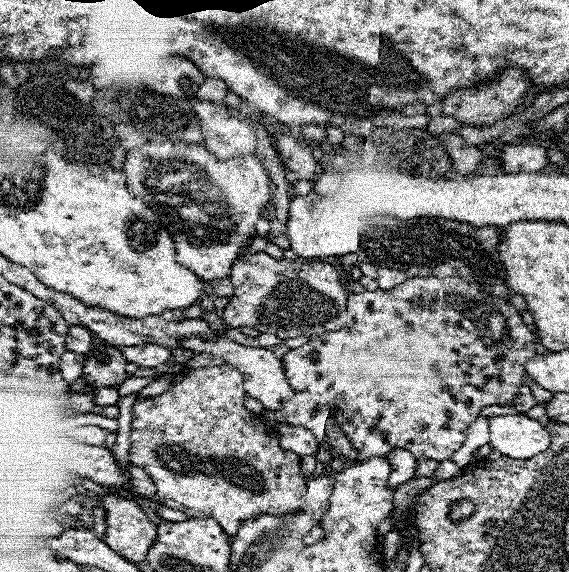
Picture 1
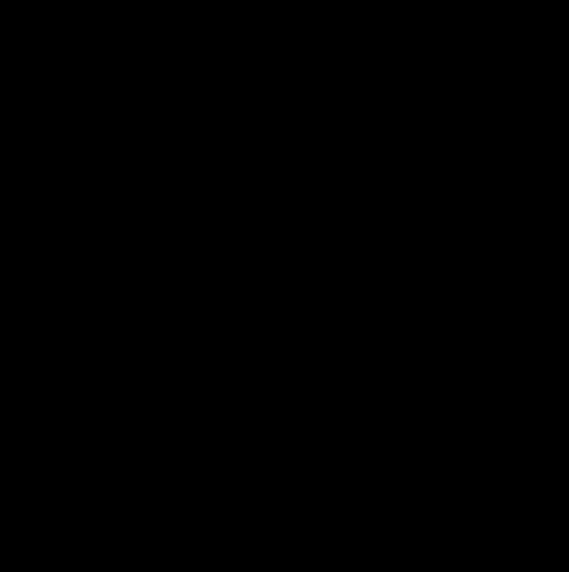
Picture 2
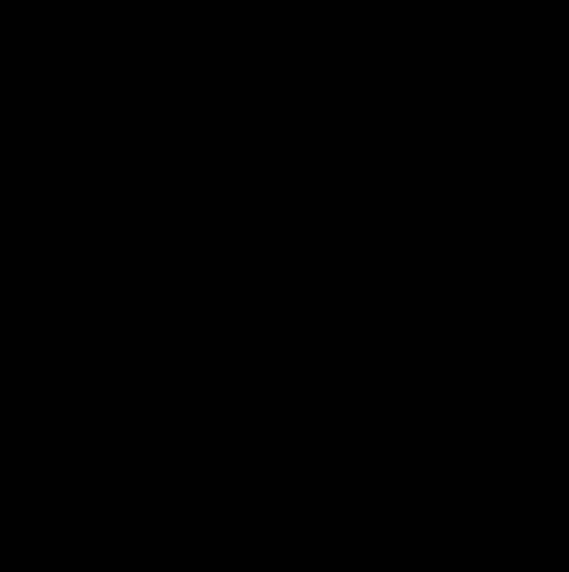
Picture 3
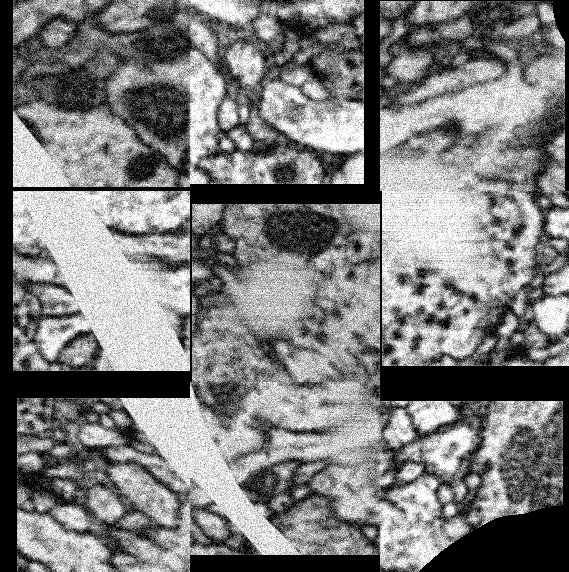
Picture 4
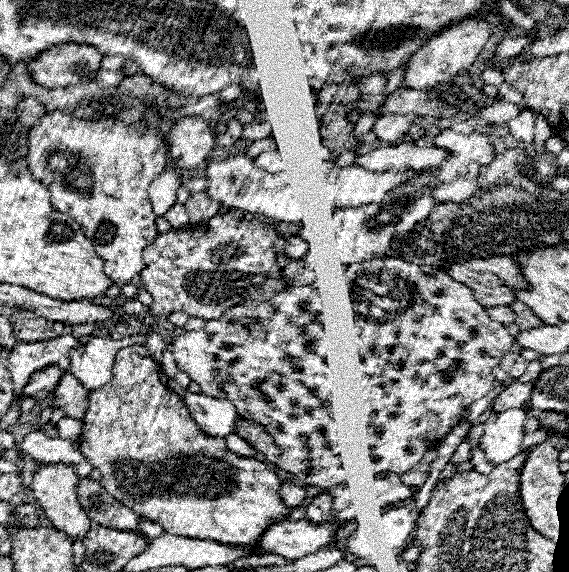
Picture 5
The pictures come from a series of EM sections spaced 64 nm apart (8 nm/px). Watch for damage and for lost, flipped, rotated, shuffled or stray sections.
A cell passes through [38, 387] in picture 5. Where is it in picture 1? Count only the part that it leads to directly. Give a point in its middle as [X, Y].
[104, 368]

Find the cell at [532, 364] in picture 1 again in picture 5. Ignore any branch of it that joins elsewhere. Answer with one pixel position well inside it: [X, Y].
[556, 338]

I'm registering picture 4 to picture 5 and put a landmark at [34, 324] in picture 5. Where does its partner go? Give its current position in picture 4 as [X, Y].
[64, 301]

